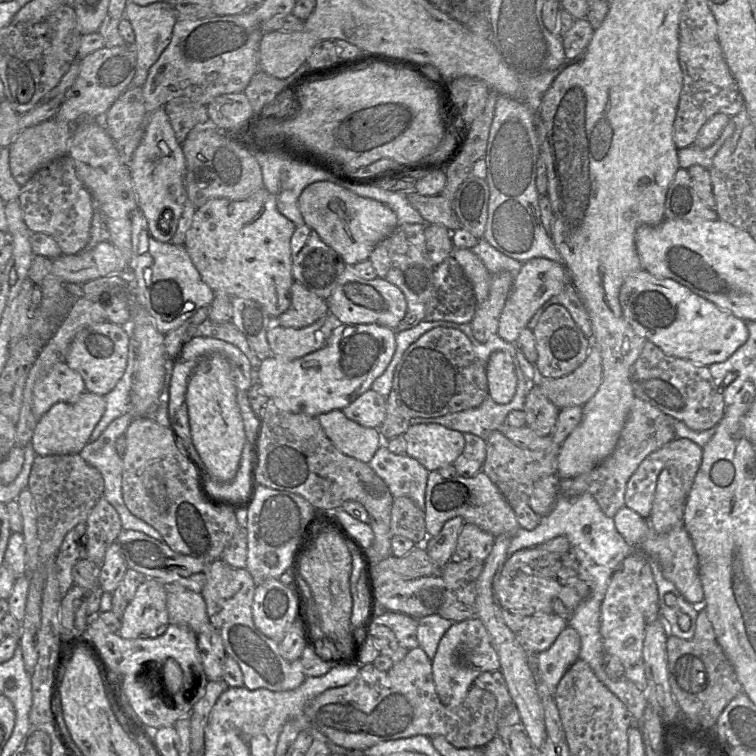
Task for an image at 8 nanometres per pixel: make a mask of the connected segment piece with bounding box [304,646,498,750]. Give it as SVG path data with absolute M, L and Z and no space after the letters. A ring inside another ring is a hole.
M418 646L409 650L404 659L394 664L387 671L380 671L373 664L360 665L358 675L349 684L341 687L330 688L308 701L304 706L304 715L306 716L312 728L318 730L320 733L325 735L333 744L347 750L365 750L383 741L409 738L416 735L425 735L430 739L434 736L443 736L450 744L452 744L456 748L474 748L484 747L488 742L490 742L490 740L492 740L497 735L498 727L495 720L495 708L496 699L493 694L475 685L471 686L471 688L468 690L465 699L460 705L456 707L447 707L443 705L436 692L433 681L432 660L427 656L424 650Z

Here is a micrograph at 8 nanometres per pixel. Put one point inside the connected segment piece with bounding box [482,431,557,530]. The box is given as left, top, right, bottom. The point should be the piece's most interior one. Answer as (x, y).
(514, 470)

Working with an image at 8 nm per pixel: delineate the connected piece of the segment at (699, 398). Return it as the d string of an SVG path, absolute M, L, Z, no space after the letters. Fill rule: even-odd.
M649 340L645 341L640 356L631 368L630 381L635 397L683 422L694 431L716 427L724 415L726 405L721 388L715 384L709 368L669 356Z

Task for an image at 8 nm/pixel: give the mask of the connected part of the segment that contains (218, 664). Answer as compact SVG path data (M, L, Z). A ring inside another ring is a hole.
M211 623L197 634L197 647L208 681L222 680L227 654L220 633Z

